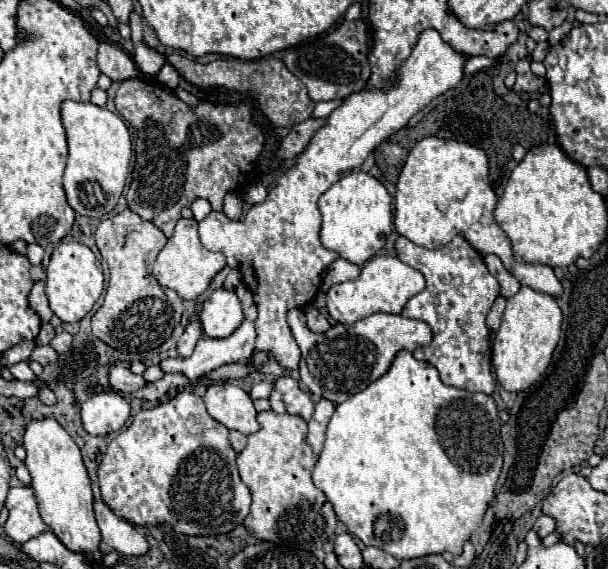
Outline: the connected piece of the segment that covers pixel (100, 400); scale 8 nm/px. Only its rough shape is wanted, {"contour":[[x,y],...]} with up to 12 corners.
{"contour":[[94,393],[82,405],[90,435],[118,431],[130,403],[118,393]]}

